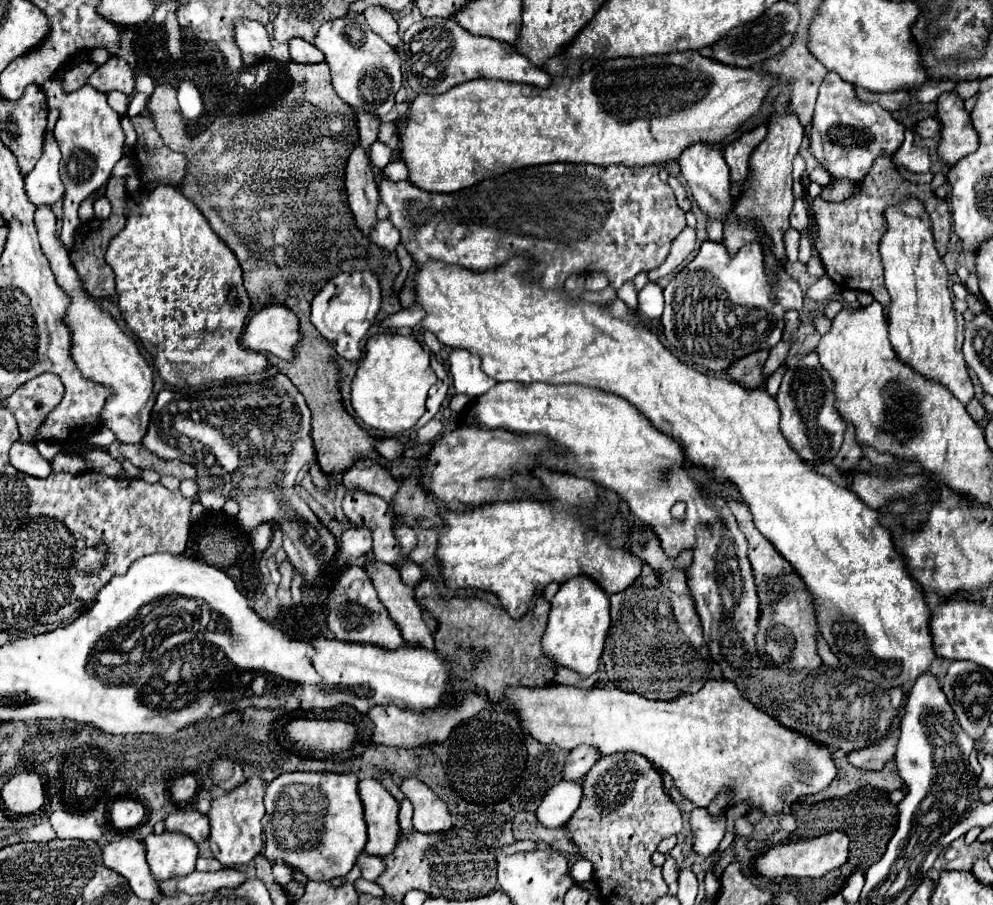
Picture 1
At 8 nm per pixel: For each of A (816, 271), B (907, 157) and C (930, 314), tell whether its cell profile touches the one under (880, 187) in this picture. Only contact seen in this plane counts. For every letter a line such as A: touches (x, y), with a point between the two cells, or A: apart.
A: touches (822, 261)
B: touches (892, 163)
C: touches (884, 234)

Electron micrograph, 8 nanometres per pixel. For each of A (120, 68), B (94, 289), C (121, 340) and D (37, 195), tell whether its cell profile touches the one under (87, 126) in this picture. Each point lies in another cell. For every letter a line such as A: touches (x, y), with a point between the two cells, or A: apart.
A: touches (95, 88)
B: touches (73, 236)
C: touches (63, 243)
D: touches (58, 164)

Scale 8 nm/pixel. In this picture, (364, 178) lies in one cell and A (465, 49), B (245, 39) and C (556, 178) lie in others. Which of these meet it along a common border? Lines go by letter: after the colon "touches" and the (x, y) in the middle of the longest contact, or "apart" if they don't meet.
A: apart
B: apart
C: touches (378, 194)

